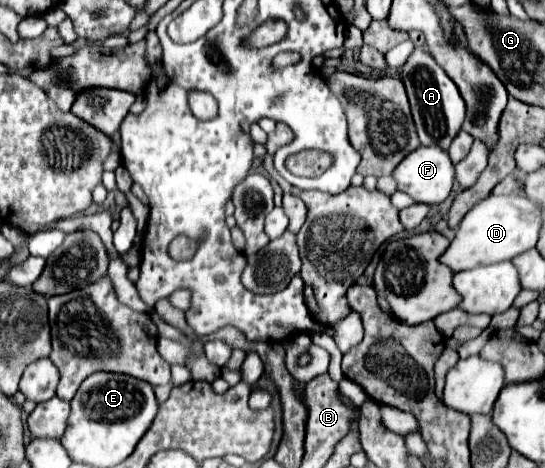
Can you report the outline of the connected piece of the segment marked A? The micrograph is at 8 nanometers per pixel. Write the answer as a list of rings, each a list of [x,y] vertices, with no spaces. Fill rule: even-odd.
[[[416,47],[414,53],[406,59],[406,63],[400,69],[400,79],[406,87],[410,107],[412,107],[412,117],[422,145],[436,143],[448,149],[452,139],[460,131],[460,125],[464,121],[464,111],[466,111],[458,87],[454,87],[454,81],[444,73],[444,69],[424,47]]]

